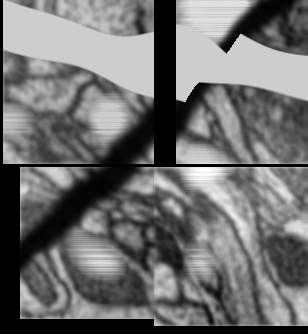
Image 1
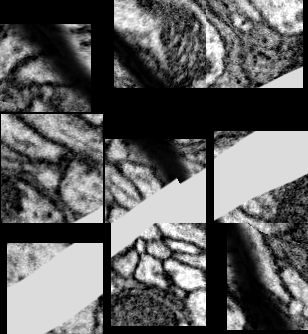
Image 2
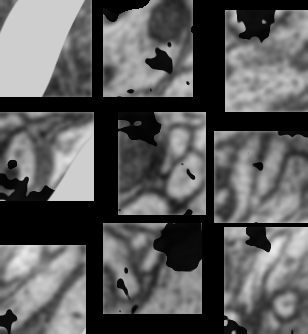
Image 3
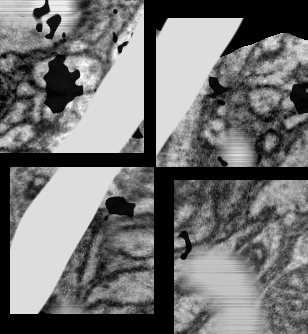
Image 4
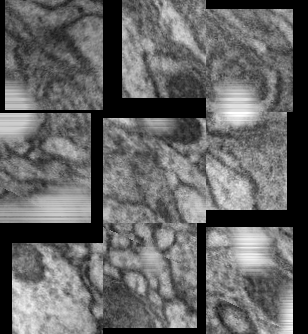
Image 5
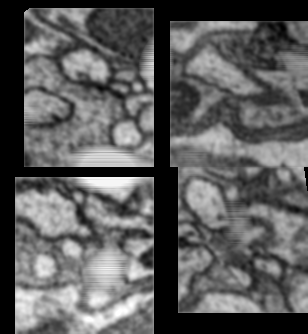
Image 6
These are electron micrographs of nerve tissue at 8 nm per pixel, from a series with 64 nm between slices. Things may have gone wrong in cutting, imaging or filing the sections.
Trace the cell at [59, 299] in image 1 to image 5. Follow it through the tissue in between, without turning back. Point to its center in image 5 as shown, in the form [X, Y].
[42, 292]

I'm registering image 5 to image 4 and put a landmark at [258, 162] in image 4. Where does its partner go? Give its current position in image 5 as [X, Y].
[71, 76]

